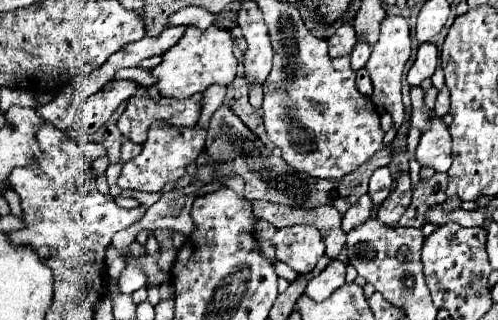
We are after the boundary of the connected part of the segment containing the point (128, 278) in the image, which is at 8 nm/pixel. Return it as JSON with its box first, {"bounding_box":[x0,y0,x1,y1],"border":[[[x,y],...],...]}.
{"bounding_box":[118,267,146,293],"border":[[[126,267],[118,279],[118,285],[124,285],[124,293],[132,293],[132,285],[146,285],[146,277],[140,267]]]}

